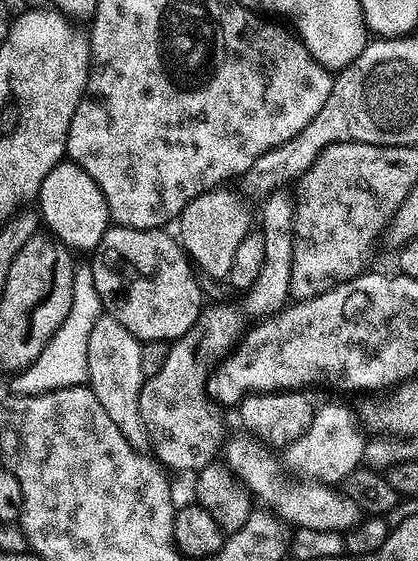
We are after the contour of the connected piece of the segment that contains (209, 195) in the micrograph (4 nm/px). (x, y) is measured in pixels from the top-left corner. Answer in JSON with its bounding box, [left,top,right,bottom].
[175,189,255,281]

